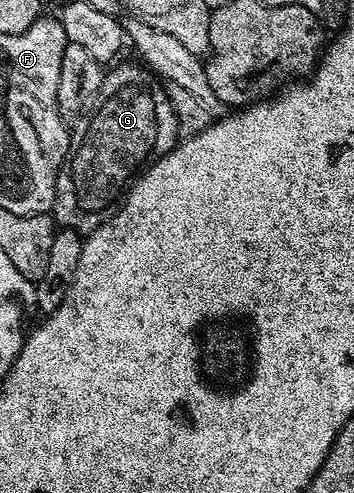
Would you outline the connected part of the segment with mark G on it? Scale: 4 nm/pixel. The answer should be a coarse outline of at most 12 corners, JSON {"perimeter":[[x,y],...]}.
{"perimeter":[[114,64],[51,216],[82,235],[179,141],[166,86]]}

